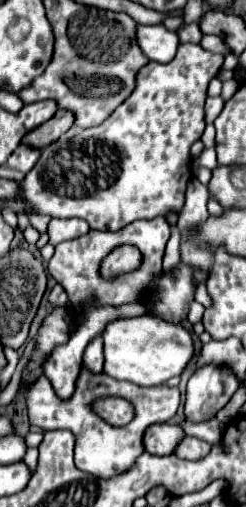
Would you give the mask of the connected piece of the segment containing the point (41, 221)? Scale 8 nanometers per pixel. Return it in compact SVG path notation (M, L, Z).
M32 210L28 211L27 215L32 227L38 230L41 234L47 232L49 222L51 221L51 217L49 217L49 215L39 215Z

